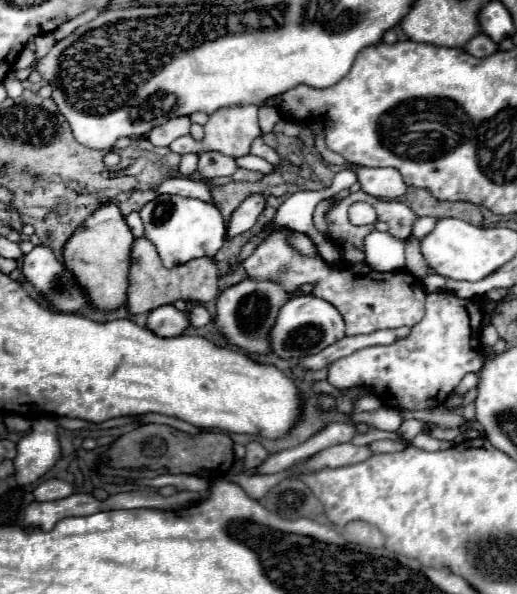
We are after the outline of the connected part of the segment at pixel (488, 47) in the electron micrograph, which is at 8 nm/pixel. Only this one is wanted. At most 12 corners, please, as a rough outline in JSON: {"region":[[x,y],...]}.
{"region":[[487,35],[467,43],[467,53],[489,57],[497,53],[497,43]]}

